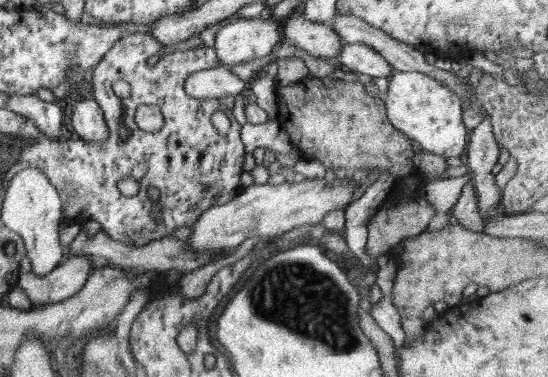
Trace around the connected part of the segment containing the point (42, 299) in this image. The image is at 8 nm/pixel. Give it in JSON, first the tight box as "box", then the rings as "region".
{"box":[16,255,99,308],"region":[[[72,255],[46,275],[22,272],[16,286],[22,289],[34,308],[56,304],[77,295],[99,262],[88,255]]]}

